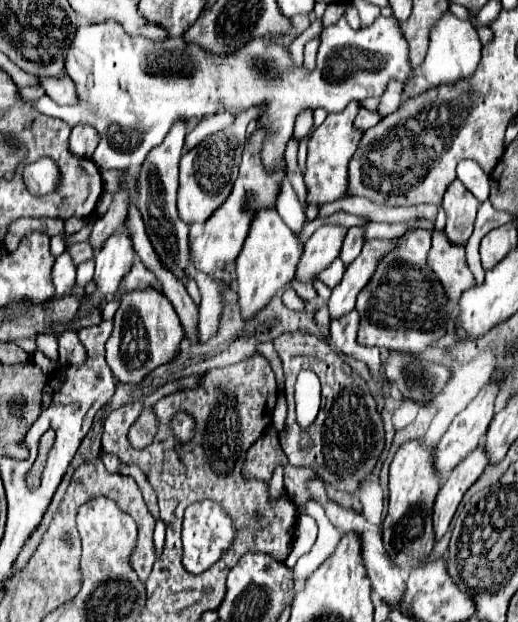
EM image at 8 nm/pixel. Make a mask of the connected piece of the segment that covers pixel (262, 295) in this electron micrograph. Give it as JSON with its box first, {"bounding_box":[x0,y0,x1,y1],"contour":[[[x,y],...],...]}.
{"bounding_box":[237,208,321,316],"contour":[[[275,208],[259,210],[253,216],[247,240],[243,244],[241,254],[237,256],[237,292],[239,292],[239,306],[243,310],[243,316],[253,316],[257,310],[261,310],[277,292],[285,290],[289,282],[295,278],[295,264],[299,262],[299,250],[303,248],[303,242],[321,226],[321,218],[317,222],[307,222],[303,236],[295,236],[281,220],[281,216],[275,212]]]}

